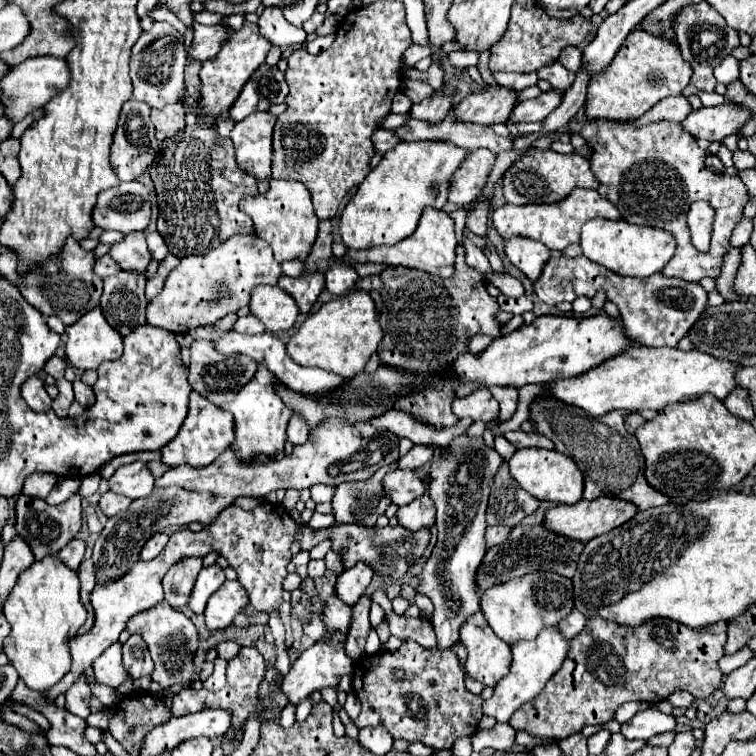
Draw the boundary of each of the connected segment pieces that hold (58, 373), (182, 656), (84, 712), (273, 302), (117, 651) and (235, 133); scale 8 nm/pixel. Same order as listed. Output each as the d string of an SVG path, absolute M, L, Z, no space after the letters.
M53 355L53 357L45 363L45 367L43 367L43 371L45 371L47 375L55 377L55 379L63 377L63 369L65 369L65 361L63 361L61 357L57 357L57 355Z
M161 601L157 607L131 617L127 623L127 629L129 629L129 633L139 633L145 639L145 643L149 645L149 653L155 663L151 681L159 683L163 689L175 687L175 685L185 687L185 685L193 683L193 679L197 675L193 657L199 649L199 635L197 635L195 625L179 609L173 609L167 601Z
M81 675L73 687L65 693L67 695L67 703L65 703L65 709L81 719L87 719L89 717L89 697L91 697L91 689L87 687L85 683L85 677Z
M257 285L251 291L251 313L267 327L267 331L287 331L293 327L293 323L297 321L299 309L295 305L295 299L289 293L283 293L279 287L271 287L271 285Z
M115 643L107 647L95 661L93 661L93 671L95 679L99 683L105 683L109 687L117 687L127 679L127 671L121 663L121 643Z
M251 113L251 117L235 123L231 131L237 165L257 179L271 179L271 135L275 119L271 113Z

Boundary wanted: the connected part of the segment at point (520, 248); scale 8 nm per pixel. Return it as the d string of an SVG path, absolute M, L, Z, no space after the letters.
M511 237L511 241L505 241L505 255L509 261L519 267L531 281L535 281L547 259L551 257L549 249L541 241L531 241L527 237Z

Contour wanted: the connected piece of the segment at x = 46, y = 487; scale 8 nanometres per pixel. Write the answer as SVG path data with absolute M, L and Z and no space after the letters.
M33 473L33 475L29 475L25 479L23 493L39 497L39 499L45 499L49 495L49 491L53 489L55 481L57 481L57 477L51 475L51 473Z

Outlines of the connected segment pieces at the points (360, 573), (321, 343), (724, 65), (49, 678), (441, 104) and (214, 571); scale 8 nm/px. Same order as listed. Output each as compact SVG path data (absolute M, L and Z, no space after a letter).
M359 561L359 565L353 565L351 569L345 569L345 571L339 575L337 585L335 585L337 595L339 595L345 603L353 605L353 603L359 599L359 595L367 589L371 577L373 577L371 565L363 565L363 561Z
M351 291L343 297L327 301L319 311L309 315L299 331L289 339L287 353L301 367L319 367L341 377L353 377L359 373L369 357L377 351L383 333L377 321L375 303L367 291Z
M731 55L725 57L717 67L715 67L715 79L723 85L735 81L739 77L739 61L733 59Z
M57 555L35 561L19 575L5 601L3 615L11 625L3 651L27 687L45 691L53 687L65 673L69 673L71 655L67 641L87 619L87 611L79 601L79 577L73 569L67 569Z
M443 85L441 93L433 93L433 97L429 97L427 101L421 101L421 103L413 105L409 113L411 113L413 119L423 119L423 121L427 121L431 125L437 125L437 121L447 117L447 111L453 105L451 95L453 95L453 87Z
M209 565L209 567L203 567L197 581L195 581L195 587L193 587L193 593L189 597L189 607L191 611L195 613L203 613L205 609L205 603L207 599L211 597L211 593L215 593L225 581L225 573L219 565Z

